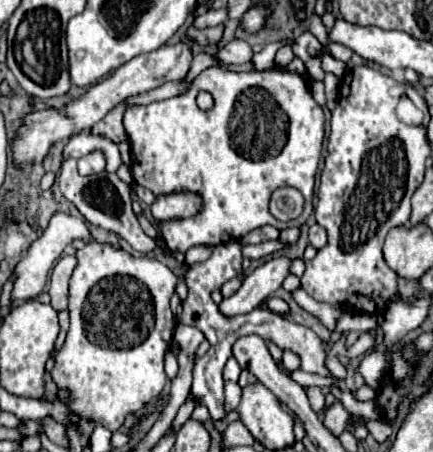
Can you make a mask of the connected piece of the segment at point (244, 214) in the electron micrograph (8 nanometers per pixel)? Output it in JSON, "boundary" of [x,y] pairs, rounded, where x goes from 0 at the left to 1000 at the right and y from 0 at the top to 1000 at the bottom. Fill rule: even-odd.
{"boundary":[[[483,148],[441,179],[427,206],[344,232],[298,237],[284,254],[284,281],[307,330],[303,378],[316,392],[316,405],[353,423],[353,431],[446,423],[469,436],[469,462],[460,476],[436,485],[386,489],[381,502],[367,502],[381,542],[395,555],[413,560],[427,560],[436,546],[450,542],[497,546],[533,529],[557,529],[589,502],[607,498],[630,498],[640,507],[695,502],[723,471],[718,436],[751,303],[746,272],[751,272],[746,241],[718,215],[714,184],[704,184],[700,166],[663,153],[543,162],[515,157],[510,148]],[[460,201],[483,201],[492,210],[497,237],[487,246],[464,246],[455,237],[450,210]],[[520,303],[533,308],[529,330],[520,330]],[[640,414],[686,414],[700,427],[704,462],[695,480],[686,480],[681,489],[649,493],[621,471],[621,436]]]}

